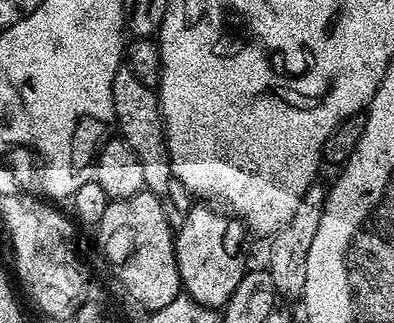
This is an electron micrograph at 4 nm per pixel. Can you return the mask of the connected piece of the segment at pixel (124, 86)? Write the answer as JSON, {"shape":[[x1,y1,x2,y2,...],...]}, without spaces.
{"shape":[[122,65,115,73,113,82,113,108,117,114,116,130,121,130,118,131,120,138,124,139,127,145,131,145,135,157,139,157,139,165,143,165,145,190,152,195,165,195,167,185,171,185,174,177,169,148,165,145,165,123,161,119,161,103,157,99,156,90,143,85,143,81,139,81,135,73,131,73,128,65]]}

